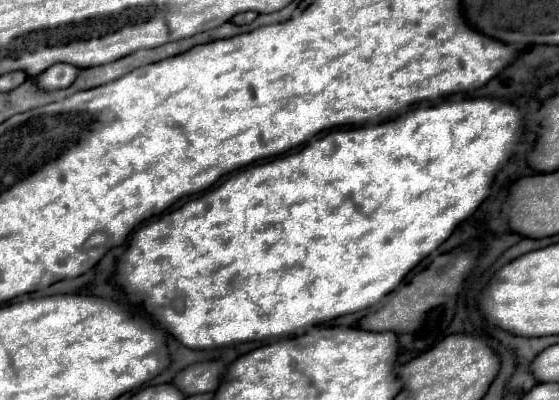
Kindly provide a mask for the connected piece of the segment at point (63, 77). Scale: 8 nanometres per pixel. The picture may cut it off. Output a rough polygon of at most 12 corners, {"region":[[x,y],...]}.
{"region":[[54,64],[38,84],[44,90],[68,88],[78,68],[72,64]]}

